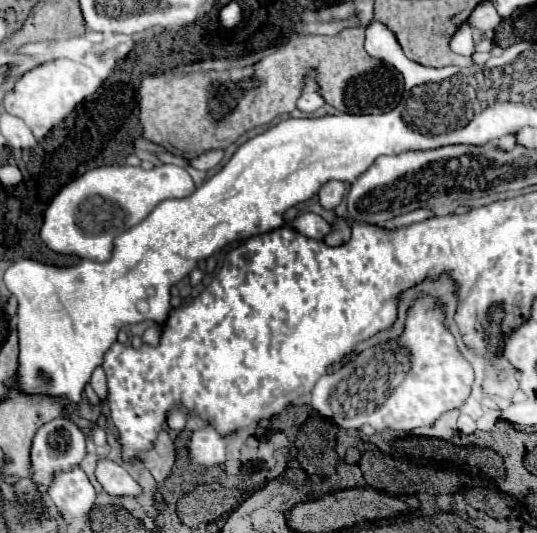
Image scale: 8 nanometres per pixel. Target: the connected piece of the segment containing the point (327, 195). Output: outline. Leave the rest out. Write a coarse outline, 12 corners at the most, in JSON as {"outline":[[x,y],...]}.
{"outline":[[330,181],[320,189],[318,201],[334,211],[342,201],[346,185]]}

